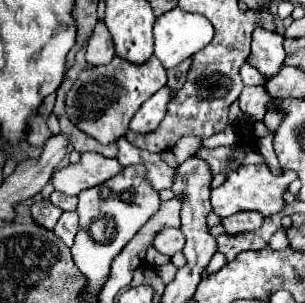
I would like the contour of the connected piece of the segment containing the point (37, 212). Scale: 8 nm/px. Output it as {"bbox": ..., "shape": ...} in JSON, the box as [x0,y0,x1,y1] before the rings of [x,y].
{"bbox":[31,199,61,229],"shape":[[[43,199],[43,201],[37,201],[31,205],[31,215],[37,223],[41,223],[41,227],[47,227],[47,229],[53,229],[57,219],[61,217],[61,209],[57,205],[53,205],[51,201]]]}

